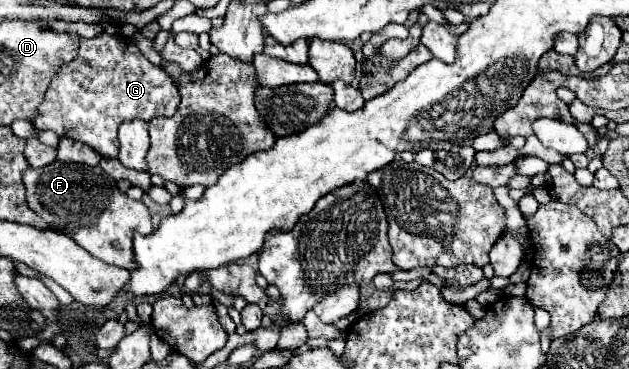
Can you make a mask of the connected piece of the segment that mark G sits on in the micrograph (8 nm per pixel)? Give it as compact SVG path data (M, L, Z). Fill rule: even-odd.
M99 33L93 39L81 39L77 59L57 69L33 125L39 131L55 131L59 137L83 141L103 157L117 157L117 129L123 121L173 115L179 101L181 95L173 79L153 65L131 39L121 33Z

